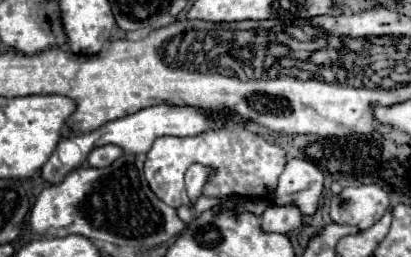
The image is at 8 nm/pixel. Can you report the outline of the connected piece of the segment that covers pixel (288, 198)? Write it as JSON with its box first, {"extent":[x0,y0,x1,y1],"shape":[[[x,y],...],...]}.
{"extent":[273,159,323,217],"shape":[[[305,159],[287,161],[285,171],[279,177],[277,191],[273,193],[275,205],[293,205],[303,215],[311,217],[323,193],[323,173]]]}

